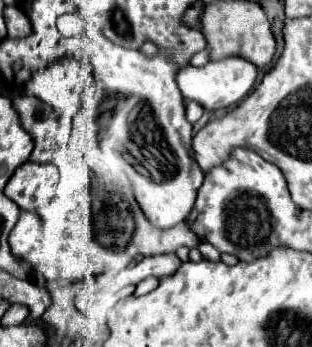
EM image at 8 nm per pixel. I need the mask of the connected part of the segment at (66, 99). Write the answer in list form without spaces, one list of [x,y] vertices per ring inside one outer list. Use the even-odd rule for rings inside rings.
[[[60,60],[40,72],[36,72],[32,76],[32,80],[26,84],[26,94],[28,96],[34,96],[46,104],[50,104],[56,112],[56,118],[58,118],[58,128],[60,128],[60,134],[56,136],[56,144],[58,148],[64,148],[66,146],[66,140],[68,140],[68,132],[70,132],[70,124],[72,124],[72,118],[76,116],[78,112],[78,104],[80,104],[80,96],[82,96],[82,90],[88,86],[90,82],[90,76],[92,76],[92,68],[90,64],[80,64],[76,60]]]

